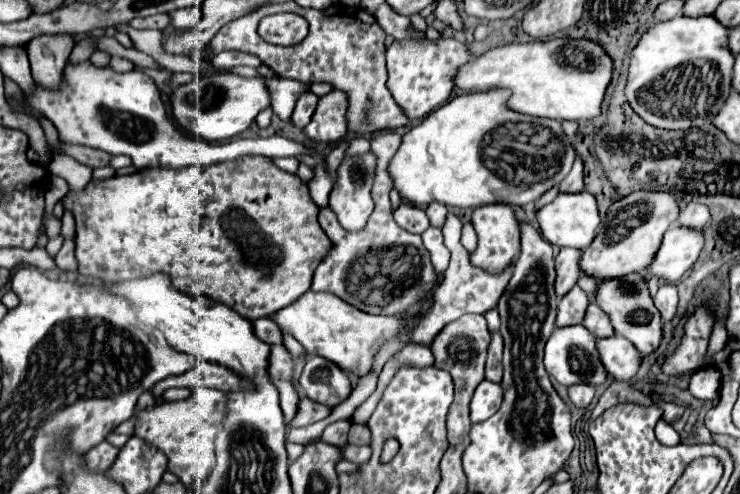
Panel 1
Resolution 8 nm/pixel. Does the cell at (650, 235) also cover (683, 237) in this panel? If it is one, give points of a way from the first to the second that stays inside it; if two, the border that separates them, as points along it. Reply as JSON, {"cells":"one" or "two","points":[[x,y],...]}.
{"cells":"two","points":[[640,274],[654,259],[654,254],[658,251],[666,230],[676,224]]}

